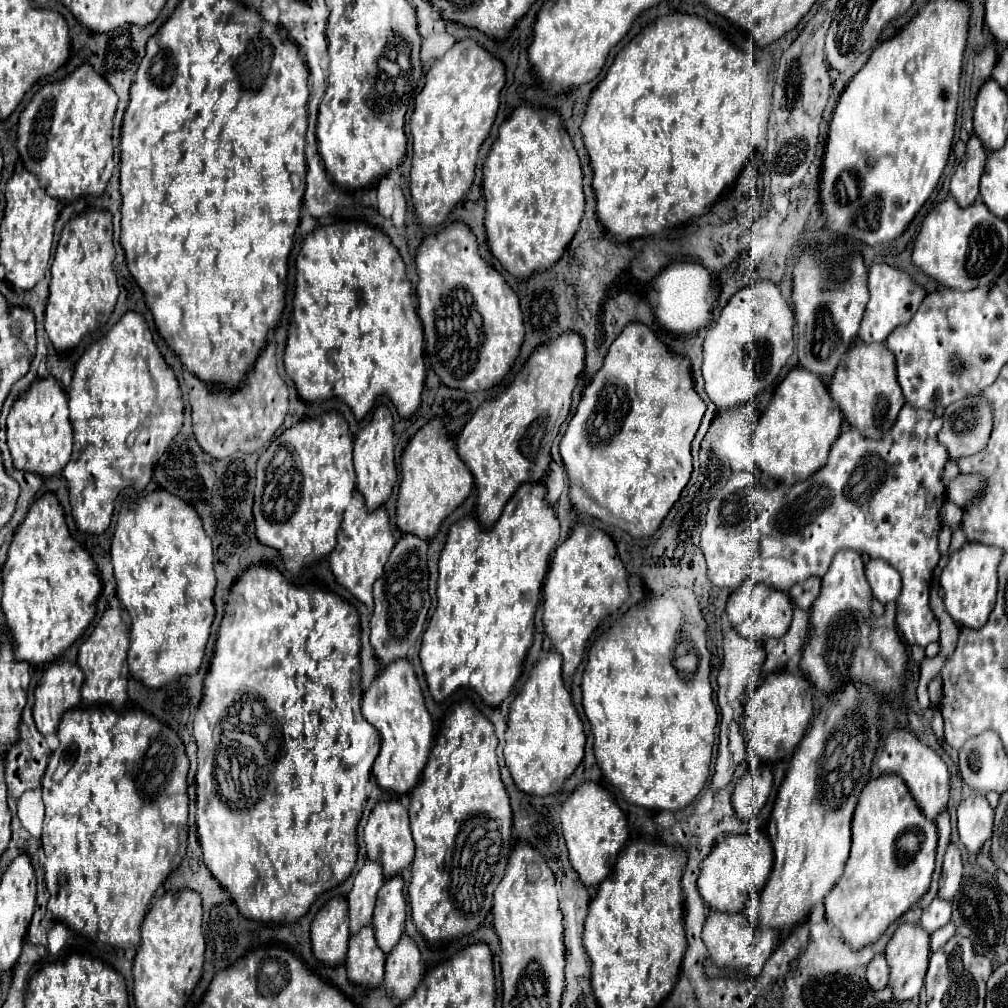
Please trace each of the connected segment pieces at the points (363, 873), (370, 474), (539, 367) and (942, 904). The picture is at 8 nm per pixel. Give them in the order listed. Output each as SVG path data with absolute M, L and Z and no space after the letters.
M367 858L363 868L359 870L359 874L355 876L353 888L347 894L349 900L349 928L355 934L357 930L361 930L361 926L365 926L365 922L371 922L373 916L373 908L377 902L377 892L383 886L385 876L383 876L383 868L377 860Z
M377 406L369 424L357 432L355 442L353 442L353 466L355 466L355 474L357 474L357 490L363 494L369 510L383 506L387 502L387 498L391 496L393 484L397 480L393 450L395 450L393 416L387 406Z
M575 332L561 334L549 344L535 348L529 360L525 362L525 366L521 368L521 372L511 380L511 384L499 396L485 400L477 408L473 418L463 426L461 434L457 434L457 452L461 460L467 464L467 468L471 470L471 474L475 476L475 486L479 492L477 494L477 518L485 528L497 522L503 506L515 494L517 486L521 486L523 482L541 482L545 478L545 472L551 462L549 448L559 432L561 422L569 414L571 392L583 368L585 368L585 340Z
M935 898L929 908L921 916L921 926L927 932L935 932L951 920L951 902L943 898Z

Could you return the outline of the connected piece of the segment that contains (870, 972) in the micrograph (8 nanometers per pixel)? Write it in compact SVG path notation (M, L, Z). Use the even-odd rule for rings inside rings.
M877 954L867 966L867 982L873 990L883 990L889 984L889 964L883 954Z

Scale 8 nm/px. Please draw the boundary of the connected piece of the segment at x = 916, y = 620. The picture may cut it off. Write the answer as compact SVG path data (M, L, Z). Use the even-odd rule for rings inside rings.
M905 404L891 426L891 430L879 438L869 440L859 430L849 428L841 432L829 450L829 458L823 468L813 472L803 482L793 486L779 484L773 490L761 488L753 482L751 472L733 474L721 492L709 502L705 528L701 532L701 550L707 560L707 576L719 588L735 590L747 578L773 586L777 590L791 590L797 582L805 582L811 576L825 576L833 554L849 548L871 558L889 562L901 574L901 594L897 599L896 625L909 646L917 644L925 648L931 642L939 642L939 622L929 608L929 586L931 574L939 562L937 536L941 530L941 508L945 504L945 482L943 470L949 462L945 446L939 444L937 432L943 420L929 410L917 410ZM773 536L787 550L777 558L761 556L761 538Z

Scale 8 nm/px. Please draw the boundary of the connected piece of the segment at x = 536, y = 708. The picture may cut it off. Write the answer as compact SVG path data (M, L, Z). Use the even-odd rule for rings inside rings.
M549 648L533 664L523 688L509 706L505 730L505 764L519 790L535 796L547 796L557 792L565 778L573 774L573 770L583 760L583 750L583 724L573 706L571 692L565 688L561 654Z

